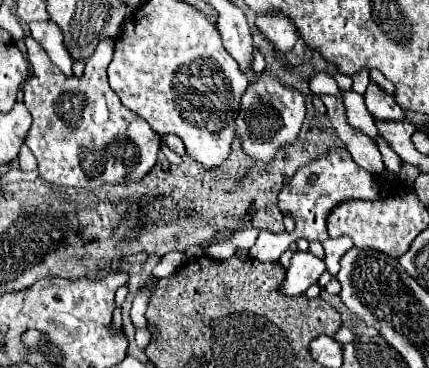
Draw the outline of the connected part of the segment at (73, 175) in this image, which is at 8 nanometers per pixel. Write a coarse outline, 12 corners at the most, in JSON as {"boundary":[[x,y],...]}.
{"boundary":[[26,37],[40,177],[96,189],[142,181],[160,135],[108,85],[114,41],[82,77]]}

